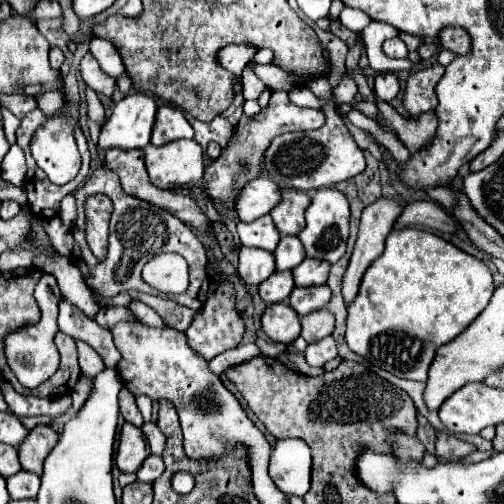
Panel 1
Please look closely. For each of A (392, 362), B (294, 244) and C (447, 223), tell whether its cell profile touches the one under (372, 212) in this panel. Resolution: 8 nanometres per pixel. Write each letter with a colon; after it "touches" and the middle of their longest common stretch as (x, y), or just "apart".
A: touches (368, 267)
B: apart
C: touches (397, 219)

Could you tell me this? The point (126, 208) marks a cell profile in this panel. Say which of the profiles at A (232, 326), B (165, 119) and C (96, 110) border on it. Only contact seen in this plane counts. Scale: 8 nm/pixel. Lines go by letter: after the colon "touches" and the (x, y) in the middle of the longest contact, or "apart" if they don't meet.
A: touches (206, 294)
B: apart
C: apart

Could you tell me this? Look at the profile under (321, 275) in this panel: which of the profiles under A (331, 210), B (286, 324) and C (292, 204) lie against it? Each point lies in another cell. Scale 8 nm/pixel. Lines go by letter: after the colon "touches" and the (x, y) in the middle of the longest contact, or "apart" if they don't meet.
A: touches (319, 259)
B: apart
C: apart

